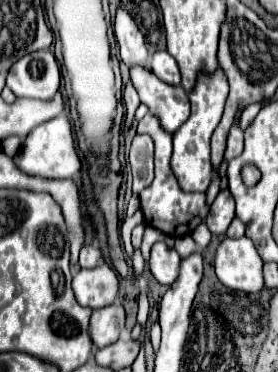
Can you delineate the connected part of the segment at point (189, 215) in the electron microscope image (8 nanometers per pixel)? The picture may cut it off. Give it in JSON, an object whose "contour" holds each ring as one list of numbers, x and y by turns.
{"contour":[[147,113,137,125,137,133,149,133,155,141,155,179,139,195,141,209,145,213,145,223,163,231,169,237,191,235,209,215,209,205,205,201,205,193,187,193,187,191,183,193,183,189,179,187,179,183,171,171,171,147,173,147,171,139,173,139,173,135,163,131,163,127,159,127,159,119,155,119,155,115]]}

